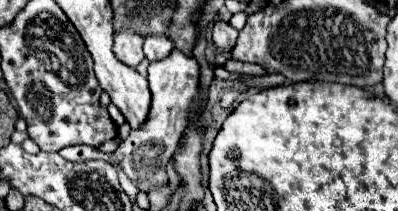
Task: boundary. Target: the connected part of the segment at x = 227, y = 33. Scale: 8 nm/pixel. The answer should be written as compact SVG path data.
M215 18L215 26L213 26L215 46L221 48L221 50L229 50L229 48L233 48L235 40L237 40L237 30L229 22L223 22L221 18Z

